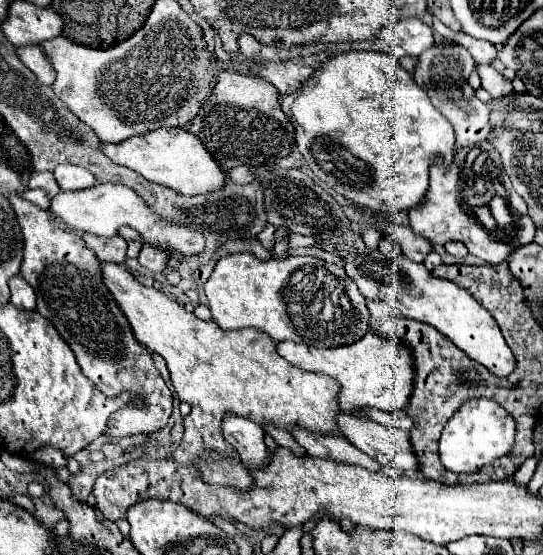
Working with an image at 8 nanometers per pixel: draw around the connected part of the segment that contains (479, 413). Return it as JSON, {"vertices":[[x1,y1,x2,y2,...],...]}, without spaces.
{"vertices":[[476,399,462,405,456,415,446,423,440,437,440,461,442,465,460,475,476,473,480,467,497,459,506,457,514,449,516,423,514,419,494,401]]}

